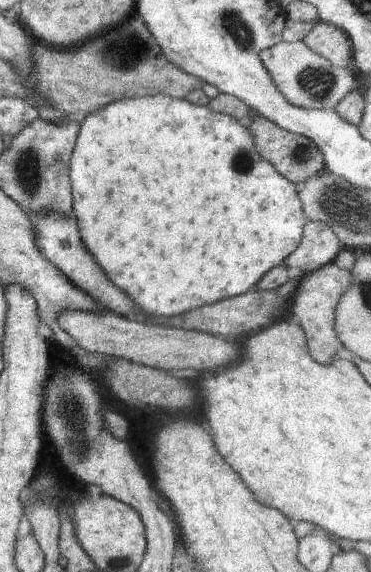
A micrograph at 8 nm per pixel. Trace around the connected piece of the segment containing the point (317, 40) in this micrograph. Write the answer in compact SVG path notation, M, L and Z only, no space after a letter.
M317 22L304 37L304 44L316 54L322 55L332 66L347 67L352 48L347 35L327 22Z

